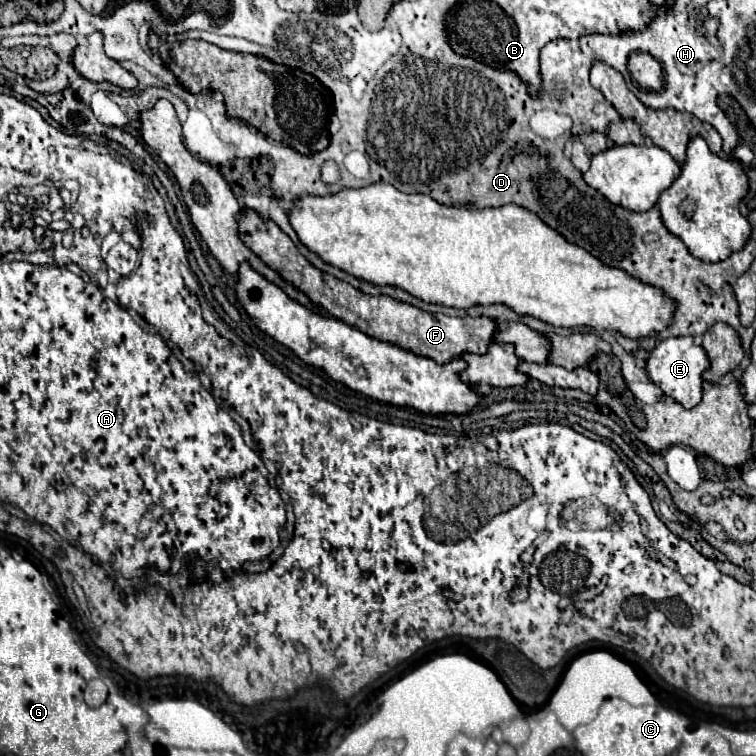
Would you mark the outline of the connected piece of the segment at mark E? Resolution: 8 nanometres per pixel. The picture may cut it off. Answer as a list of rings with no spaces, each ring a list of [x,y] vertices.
[[[691,335],[687,337],[669,337],[655,345],[655,349],[647,357],[647,373],[653,383],[657,383],[665,395],[673,397],[683,407],[691,409],[701,401],[701,373],[709,367],[707,353],[701,345],[695,343]]]

